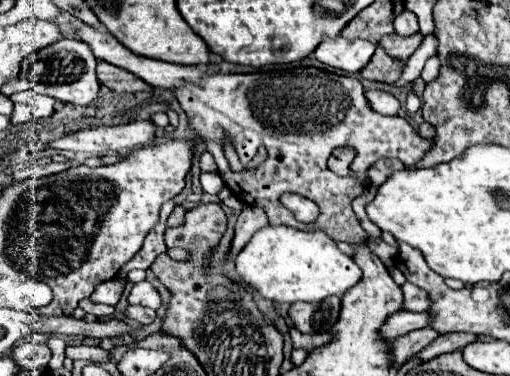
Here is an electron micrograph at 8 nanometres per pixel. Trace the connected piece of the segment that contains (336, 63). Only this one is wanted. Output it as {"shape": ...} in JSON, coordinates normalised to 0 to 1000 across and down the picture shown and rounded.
{"shape":[[[635,96],[624,128],[616,133],[616,149],[651,181],[690,197],[690,191],[706,191],[718,176],[718,165],[733,144],[733,128],[737,117],[725,117],[722,106],[710,101],[678,106],[675,96],[659,96],[659,101]]]}

